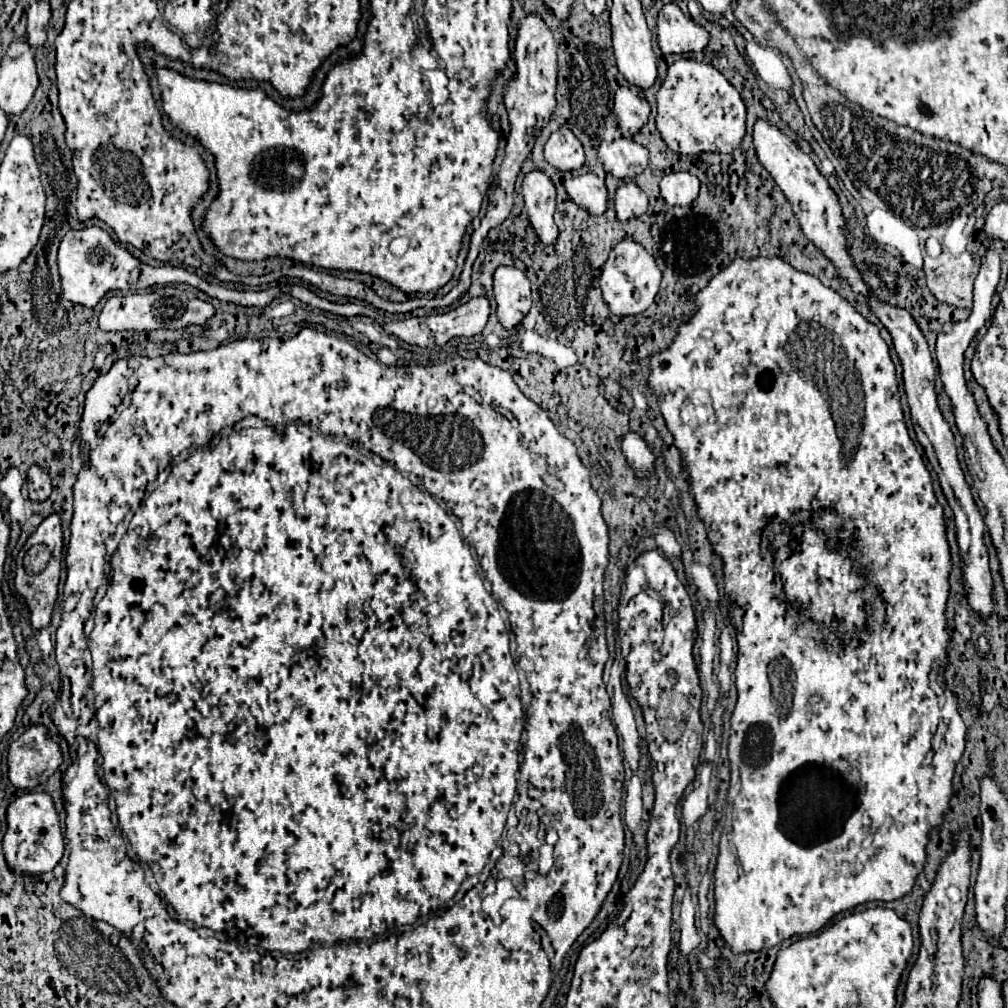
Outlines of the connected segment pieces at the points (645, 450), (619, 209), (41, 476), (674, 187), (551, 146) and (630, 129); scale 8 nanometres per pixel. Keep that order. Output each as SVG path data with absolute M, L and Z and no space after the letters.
M634 432L626 434L622 440L622 450L624 450L626 460L632 464L632 468L636 470L638 476L650 476L652 464L654 464L654 454L642 436L638 436Z
M624 182L616 190L616 216L620 222L628 222L642 216L646 208L648 208L648 196L634 182Z
M36 464L30 466L28 476L26 476L26 484L28 484L28 498L32 502L44 502L52 492L50 476Z
M674 172L660 180L660 196L670 206L690 206L698 196L700 182L690 172Z
M560 128L548 138L544 156L554 168L562 172L578 170L584 164L584 148L580 140L572 132L568 132L568 128Z
M618 88L614 96L614 114L618 120L618 130L622 136L632 136L648 122L650 104L638 96L632 88Z

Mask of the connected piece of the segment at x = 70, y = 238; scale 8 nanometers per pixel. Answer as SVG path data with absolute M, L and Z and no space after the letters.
M90 226L82 230L70 230L64 234L60 248L58 248L58 274L60 274L60 286L62 286L62 298L70 300L74 304L82 304L88 308L94 308L106 292L120 290L120 292L136 292L144 290L154 284L190 284L202 292L206 292L210 298L218 298L224 302L240 304L240 306L266 306L274 298L274 288L268 290L232 290L220 284L208 284L194 272L188 272L186 268L176 266L148 266L134 258L124 246L116 244L106 230L100 226Z

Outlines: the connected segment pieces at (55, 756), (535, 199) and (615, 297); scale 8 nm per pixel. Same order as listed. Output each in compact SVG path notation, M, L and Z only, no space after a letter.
M42 724L30 726L16 742L10 744L10 750L8 750L8 778L16 788L22 788L22 790L36 788L38 784L46 782L48 776L52 776L58 770L60 764L62 764L60 746L46 734L46 728Z
M528 172L522 182L524 208L528 212L528 220L536 236L542 244L556 244L558 226L554 222L554 206L556 206L556 188L552 180L544 172Z
M622 240L618 246L612 248L600 276L600 288L604 302L608 304L610 312L616 316L636 316L644 312L656 298L658 288L660 288L662 272L658 270L654 258L644 250L644 246L632 242L632 240Z

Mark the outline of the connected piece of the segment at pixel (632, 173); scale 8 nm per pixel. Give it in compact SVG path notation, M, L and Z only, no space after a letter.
M616 138L602 142L598 158L608 174L620 180L630 180L648 168L648 150L636 144L632 138Z

